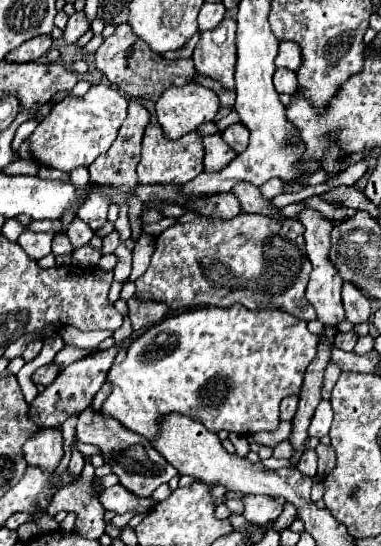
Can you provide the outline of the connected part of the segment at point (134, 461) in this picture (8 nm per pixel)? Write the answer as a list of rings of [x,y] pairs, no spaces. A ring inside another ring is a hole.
[[[90,408],[80,414],[76,436],[80,442],[88,442],[100,448],[104,464],[108,464],[112,468],[112,474],[118,476],[118,484],[132,492],[136,498],[150,496],[160,484],[166,484],[172,476],[178,474],[176,468],[172,468],[146,438],[128,434],[118,422],[112,422],[112,418],[104,418],[100,412],[92,412]]]

